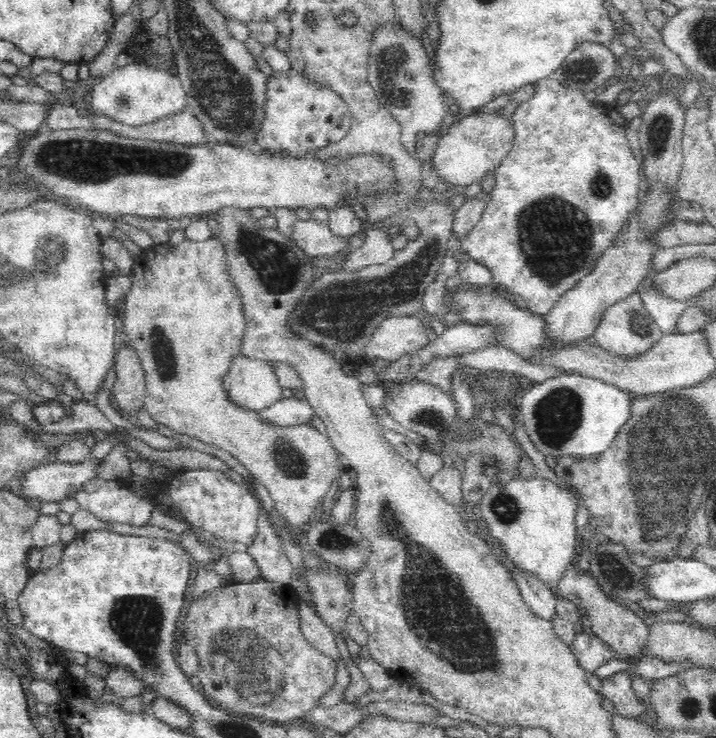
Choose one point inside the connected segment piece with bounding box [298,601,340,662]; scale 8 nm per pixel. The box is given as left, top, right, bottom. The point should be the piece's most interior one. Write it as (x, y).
(320, 637)

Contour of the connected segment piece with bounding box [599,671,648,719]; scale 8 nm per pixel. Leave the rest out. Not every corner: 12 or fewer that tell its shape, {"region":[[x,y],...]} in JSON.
{"region":[[620,671],[602,680],[599,694],[622,718],[648,716],[632,678]]}

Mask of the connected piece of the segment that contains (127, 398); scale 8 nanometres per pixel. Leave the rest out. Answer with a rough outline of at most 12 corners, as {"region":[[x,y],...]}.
{"region":[[123,341],[112,394],[120,409],[145,409],[144,369]]}

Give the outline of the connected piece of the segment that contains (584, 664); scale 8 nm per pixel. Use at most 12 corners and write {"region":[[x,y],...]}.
{"region":[[578,634],[570,648],[588,673],[616,657],[604,641]]}

